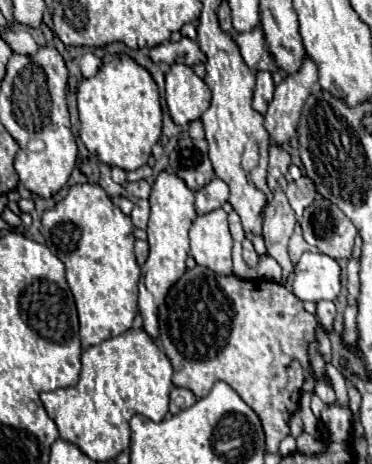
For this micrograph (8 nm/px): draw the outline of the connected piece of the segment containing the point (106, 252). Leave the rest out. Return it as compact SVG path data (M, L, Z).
M74 184L64 200L42 214L46 246L64 262L66 280L74 294L82 346L94 346L132 328L138 312L140 266L134 258L134 226L130 216L112 204L98 184Z

